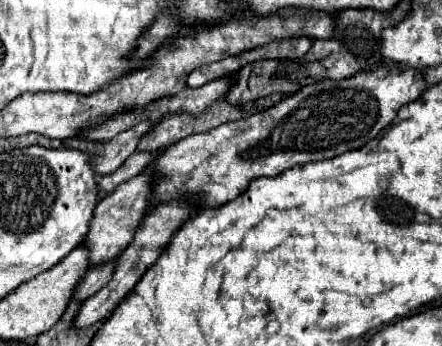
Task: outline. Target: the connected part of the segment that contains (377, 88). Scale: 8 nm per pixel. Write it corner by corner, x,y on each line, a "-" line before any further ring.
383,64
353,78
305,84
297,94
263,112
167,146
151,166
155,172
153,200
159,204
161,198
173,200
201,194
207,208
227,204
243,194
255,178
279,176
291,166
329,160
365,146
393,122
401,106
417,100
425,90
425,74
405,64

